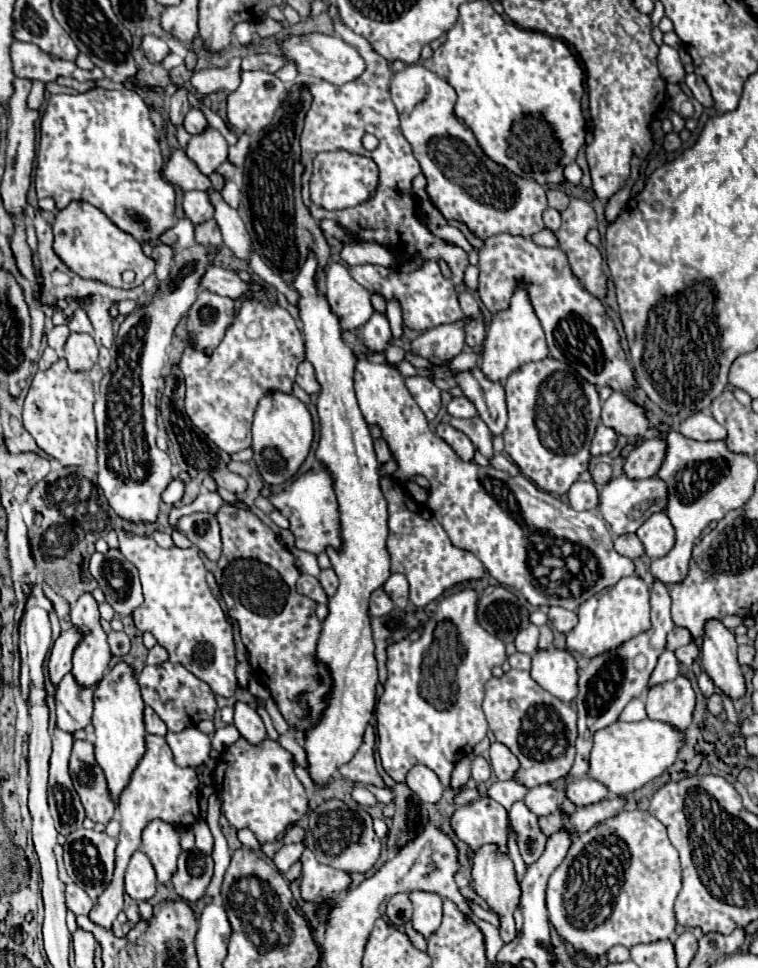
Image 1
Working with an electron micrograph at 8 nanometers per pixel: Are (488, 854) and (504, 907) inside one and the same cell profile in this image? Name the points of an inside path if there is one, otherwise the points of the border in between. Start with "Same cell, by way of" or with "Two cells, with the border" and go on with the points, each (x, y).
Same cell, by way of (497, 880)

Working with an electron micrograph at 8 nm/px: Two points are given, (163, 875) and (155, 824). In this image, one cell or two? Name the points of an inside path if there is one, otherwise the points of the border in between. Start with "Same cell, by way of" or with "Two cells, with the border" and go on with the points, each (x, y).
Same cell, by way of (153, 838)

